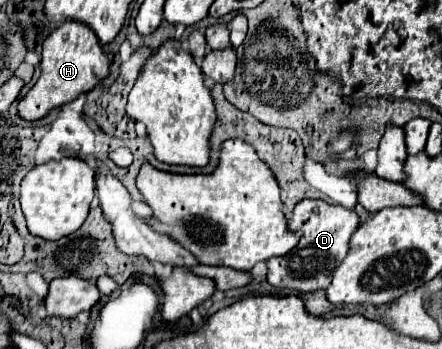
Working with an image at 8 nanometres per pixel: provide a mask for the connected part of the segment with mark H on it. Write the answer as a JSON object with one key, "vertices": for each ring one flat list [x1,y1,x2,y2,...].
{"vertices":[[68,22,68,26,58,26,44,40,40,66,42,66,42,74,38,82,18,102,18,114,28,122,44,118,50,110,76,100,80,94,90,92,104,78,110,76,110,62,102,52,102,46,96,42,96,34,92,34,88,26,76,26,76,22]]}

